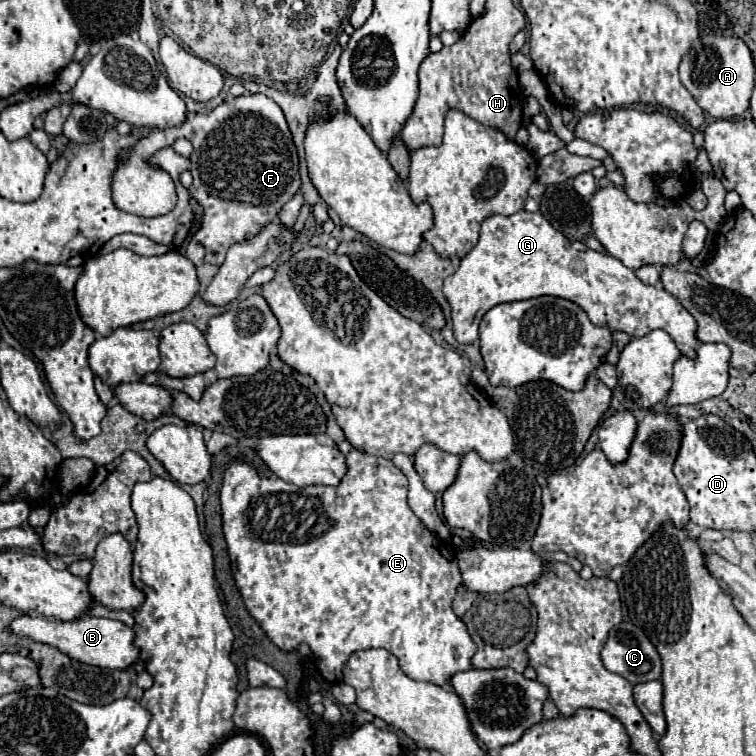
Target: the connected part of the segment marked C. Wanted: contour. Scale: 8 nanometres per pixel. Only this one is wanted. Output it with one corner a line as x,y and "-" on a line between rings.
620,623
620,625
616,625
610,631
608,641
606,641
606,645
604,645
600,655
602,655
604,667
610,673
622,675
632,685
654,681
654,679
660,679
660,675
662,675
662,663
660,663
660,655
656,651
656,647
650,643
650,639
644,635
644,631
640,627
636,627
634,623

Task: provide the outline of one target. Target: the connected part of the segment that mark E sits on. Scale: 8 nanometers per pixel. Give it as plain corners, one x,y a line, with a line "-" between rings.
360,451
348,453
348,473
338,487
326,487
326,485
296,487
292,483
280,481
280,477
260,477
256,467
246,461
234,461
224,471
224,483
222,483
222,491
220,491
224,537
226,537
228,555
230,555
230,563
232,563
232,575
234,575
236,587
240,589
240,593
244,597
244,605
248,607
250,615
258,621
258,625
266,631
268,639
274,645
278,645
282,651
292,651
300,643
308,643
316,657
322,677
328,679
330,683
342,683
342,665
354,651
372,649
372,647
384,647
390,653
394,653
400,659
402,671
408,673
410,677
414,677
418,681
430,681
440,687
444,687
448,683
450,675
472,667
470,659
476,653
476,645
474,645
472,637
468,635
466,625
452,611
452,599
456,595
458,585
462,583
460,571
456,565
456,557
412,513
412,509
406,503
406,495
408,495
408,479
390,459
372,457
372,455
360,453

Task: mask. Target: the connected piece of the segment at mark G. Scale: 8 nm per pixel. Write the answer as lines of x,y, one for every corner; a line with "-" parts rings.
518,211
514,215
492,215
482,223
480,239
476,247
462,257
460,267
454,275
444,279
444,295
452,307
452,323
454,323
454,337
460,343
476,343
478,341
478,323
490,311
492,307
500,303
510,301
522,301
522,299
534,299
540,295
552,295
568,299
576,305
580,305
588,319
594,325
610,327
612,331
624,331
632,337
642,337
654,329
664,329
678,345
678,349
694,357
696,355
696,319
662,287
644,285
632,269
624,267
616,257
608,253
598,253
586,247
582,241
568,241
558,229
554,229
540,211
528,213

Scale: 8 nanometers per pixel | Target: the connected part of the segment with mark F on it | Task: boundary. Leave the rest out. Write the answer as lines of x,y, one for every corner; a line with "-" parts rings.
252,95
252,101
260,101
256,107
254,105
242,107
242,101
244,97
238,97
230,105
226,105
224,101
210,113
188,113
182,125
168,127
168,129
154,129
148,137
140,139
140,143
136,145
136,153
156,153
162,147
170,147
180,137
186,137
194,145
194,151
190,155
190,163
192,163
190,173
194,177
194,183
190,185
188,191
202,205
204,215
198,231
192,235
192,241
204,247
206,251
204,261
212,265
222,265
230,245
244,241
246,235
256,235
266,223
274,221
282,205
288,203
292,195
300,189
298,153
282,109
272,99
260,95

